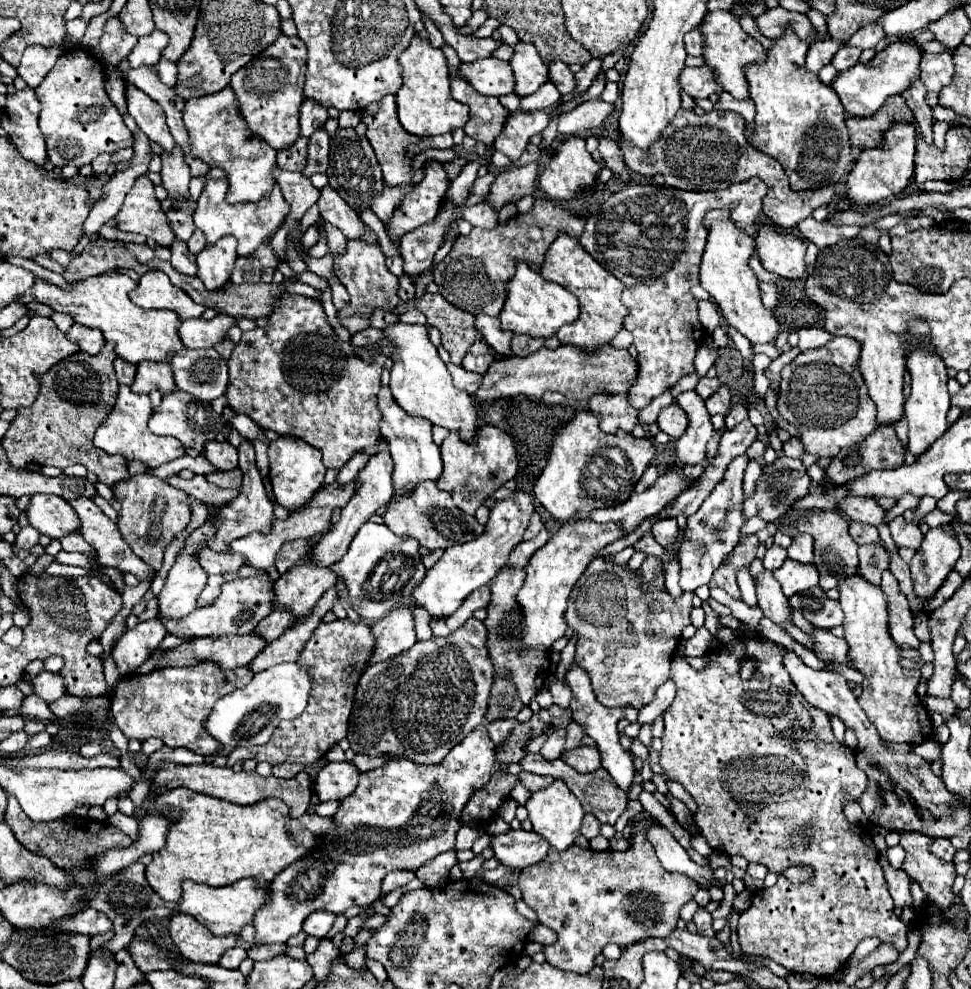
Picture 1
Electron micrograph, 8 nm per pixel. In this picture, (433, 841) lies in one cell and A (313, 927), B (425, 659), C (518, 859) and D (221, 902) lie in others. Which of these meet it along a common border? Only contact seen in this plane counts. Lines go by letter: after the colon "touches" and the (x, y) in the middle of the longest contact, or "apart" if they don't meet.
A: touches (314, 912)
B: touches (444, 756)
C: apart
D: touches (263, 905)

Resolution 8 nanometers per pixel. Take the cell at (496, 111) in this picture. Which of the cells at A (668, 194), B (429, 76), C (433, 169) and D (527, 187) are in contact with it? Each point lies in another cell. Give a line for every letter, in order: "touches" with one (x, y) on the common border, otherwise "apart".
A: apart
B: touches (459, 102)
C: apart
D: apart

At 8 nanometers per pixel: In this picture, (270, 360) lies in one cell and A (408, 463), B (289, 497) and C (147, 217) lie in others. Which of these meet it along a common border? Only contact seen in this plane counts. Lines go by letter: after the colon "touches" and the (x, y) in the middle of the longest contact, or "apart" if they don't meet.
A: touches (379, 411)
B: touches (310, 445)
C: apart

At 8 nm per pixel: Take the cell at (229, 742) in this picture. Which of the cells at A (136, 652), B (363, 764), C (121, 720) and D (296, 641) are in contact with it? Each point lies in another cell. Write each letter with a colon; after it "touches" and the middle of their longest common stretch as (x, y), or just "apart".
A: apart
B: apart
C: touches (212, 708)
D: touches (274, 665)

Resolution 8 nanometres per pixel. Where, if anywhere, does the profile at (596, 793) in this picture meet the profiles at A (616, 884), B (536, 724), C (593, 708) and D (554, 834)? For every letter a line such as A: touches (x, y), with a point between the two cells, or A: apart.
A: apart
B: touches (528, 753)
C: touches (613, 780)
D: touches (572, 793)

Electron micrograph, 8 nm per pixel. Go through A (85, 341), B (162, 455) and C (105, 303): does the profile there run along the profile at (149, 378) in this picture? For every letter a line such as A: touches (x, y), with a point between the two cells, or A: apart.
A: apart
B: touches (138, 392)
C: touches (153, 361)

